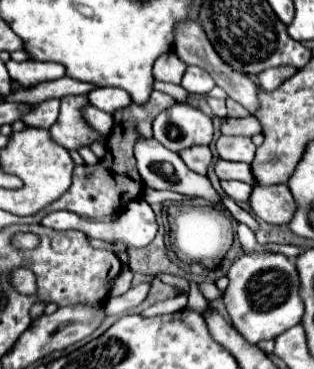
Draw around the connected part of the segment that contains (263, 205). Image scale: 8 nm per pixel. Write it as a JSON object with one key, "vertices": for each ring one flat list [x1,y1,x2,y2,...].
{"vertices":[[270,185,270,187,254,187,250,197,250,207,254,215,272,225,286,225,294,211,294,199,286,185]]}

